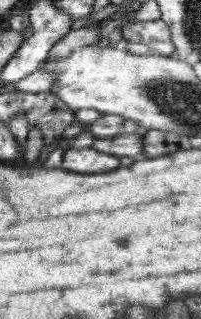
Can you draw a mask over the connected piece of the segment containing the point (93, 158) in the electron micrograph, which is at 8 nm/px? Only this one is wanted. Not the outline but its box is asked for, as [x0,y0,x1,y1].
[62,149,120,173]

